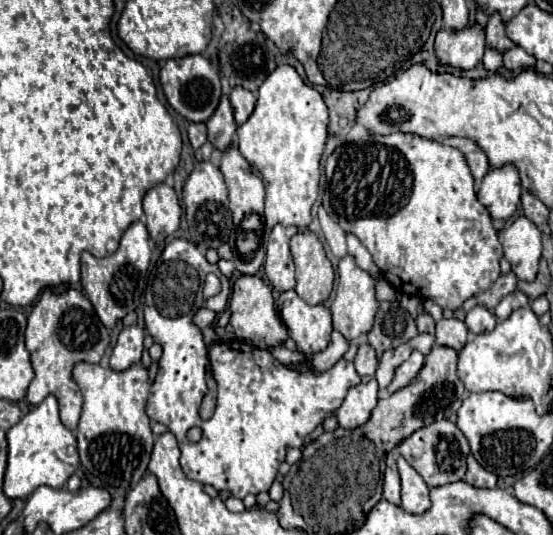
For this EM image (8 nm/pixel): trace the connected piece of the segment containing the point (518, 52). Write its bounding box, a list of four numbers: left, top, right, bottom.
[503,46,535,70]

